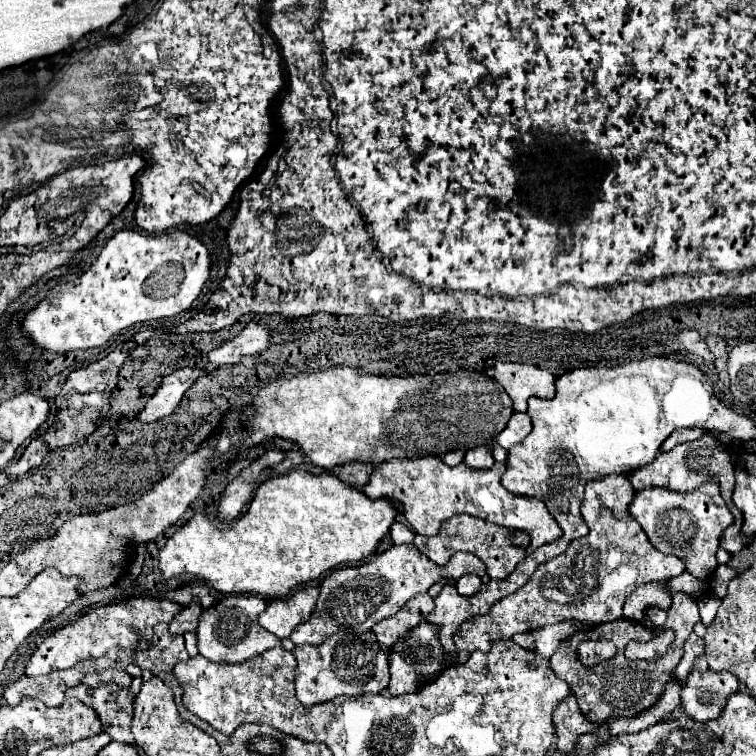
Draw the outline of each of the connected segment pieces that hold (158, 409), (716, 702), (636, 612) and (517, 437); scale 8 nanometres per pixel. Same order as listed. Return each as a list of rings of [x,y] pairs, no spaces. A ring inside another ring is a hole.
[[[182,368],[172,372],[170,376],[166,376],[158,388],[158,392],[148,400],[146,408],[142,410],[142,414],[136,420],[142,422],[154,422],[158,418],[170,416],[172,412],[176,412],[182,396],[186,394],[186,390],[200,378],[206,376],[210,370],[206,368]]]
[[[694,668],[682,688],[682,706],[698,722],[716,720],[726,700],[740,690],[740,680],[732,672],[712,672]]]
[[[668,580],[650,582],[644,586],[638,586],[624,604],[624,616],[630,620],[642,620],[646,614],[646,608],[662,608],[668,610],[672,604],[672,592],[668,590]]]
[[[516,412],[510,418],[510,424],[504,428],[504,432],[496,436],[496,442],[502,448],[508,450],[510,446],[522,442],[530,432],[532,432],[532,420],[530,420],[530,416],[528,414],[522,414],[522,412]]]

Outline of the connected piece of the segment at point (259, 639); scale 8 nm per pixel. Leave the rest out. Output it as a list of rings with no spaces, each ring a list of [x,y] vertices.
[[[224,596],[212,608],[206,608],[200,614],[196,628],[200,654],[212,662],[244,662],[274,646],[280,646],[280,640],[258,624],[258,614],[264,608],[266,600],[260,596]]]

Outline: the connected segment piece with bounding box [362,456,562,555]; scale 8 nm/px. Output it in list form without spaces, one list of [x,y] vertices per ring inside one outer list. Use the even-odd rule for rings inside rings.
[[[424,456],[414,460],[394,458],[376,466],[370,482],[362,490],[370,498],[392,498],[400,502],[404,508],[404,516],[416,534],[436,536],[440,524],[446,518],[464,512],[486,522],[494,522],[498,526],[528,532],[531,544],[527,548],[527,555],[530,555],[538,546],[558,540],[562,536],[562,528],[556,524],[556,520],[538,498],[514,496],[512,492],[508,492],[500,484],[500,476],[504,474],[504,470],[506,466],[502,462],[496,462],[496,466],[488,470],[478,470],[466,466],[464,462],[458,466],[448,466],[436,456]]]

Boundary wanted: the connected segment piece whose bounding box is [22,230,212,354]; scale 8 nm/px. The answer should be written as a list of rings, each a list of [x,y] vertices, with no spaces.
[[[122,230],[108,240],[96,262],[80,276],[80,284],[58,284],[56,304],[42,302],[32,310],[22,328],[40,348],[66,354],[80,348],[98,348],[108,338],[136,322],[172,318],[200,296],[210,278],[212,256],[188,232],[140,234]]]

